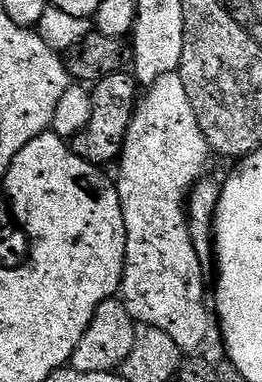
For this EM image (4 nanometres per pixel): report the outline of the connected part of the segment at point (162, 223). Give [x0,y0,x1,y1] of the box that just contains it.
[116,73,212,351]

